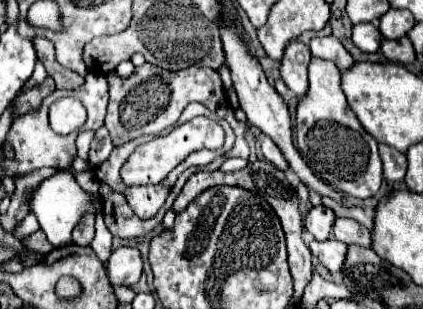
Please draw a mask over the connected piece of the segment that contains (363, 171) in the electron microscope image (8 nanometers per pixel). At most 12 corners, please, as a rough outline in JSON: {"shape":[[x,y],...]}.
{"shape":[[311,58],[295,148],[321,180],[371,198],[383,182],[377,140]]}

